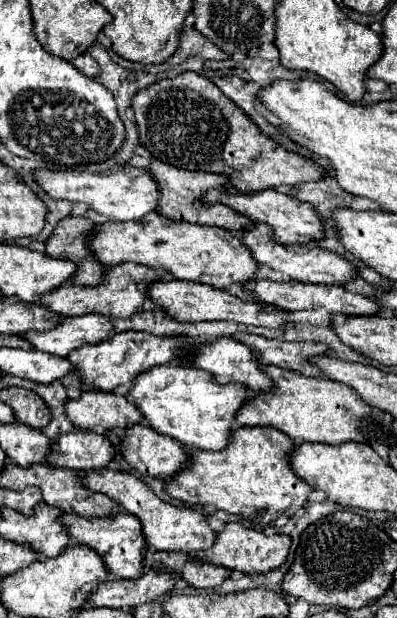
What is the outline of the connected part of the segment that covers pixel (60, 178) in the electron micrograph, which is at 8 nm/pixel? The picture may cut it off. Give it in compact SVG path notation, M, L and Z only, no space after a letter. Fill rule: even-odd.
M116 165L100 173L88 173L80 169L66 169L66 171L38 169L34 171L34 179L52 199L64 199L70 203L86 203L92 211L104 215L110 221L142 219L144 215L154 211L158 205L156 183L144 169L138 169L132 165Z

